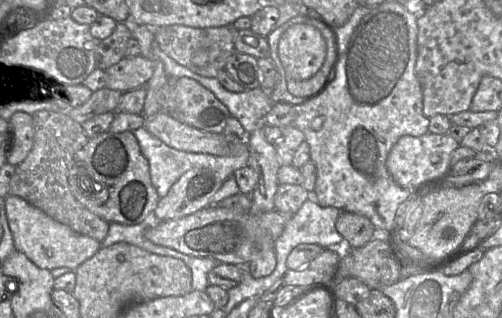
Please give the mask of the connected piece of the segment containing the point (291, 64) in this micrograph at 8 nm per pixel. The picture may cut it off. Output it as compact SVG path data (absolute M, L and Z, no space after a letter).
M309 24L291 25L280 37L278 55L286 79L310 79L321 69L325 56L321 32Z

